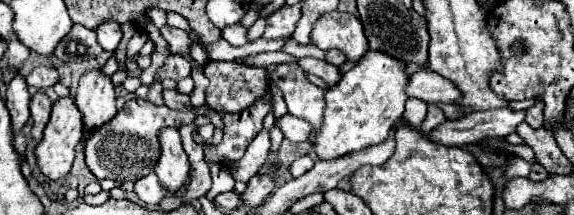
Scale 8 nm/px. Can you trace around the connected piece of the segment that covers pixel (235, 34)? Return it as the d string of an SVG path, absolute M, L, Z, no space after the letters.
M233 24L229 28L225 28L221 32L221 36L231 44L231 46L245 46L249 40L247 40L247 32L249 28L245 28L243 24Z

